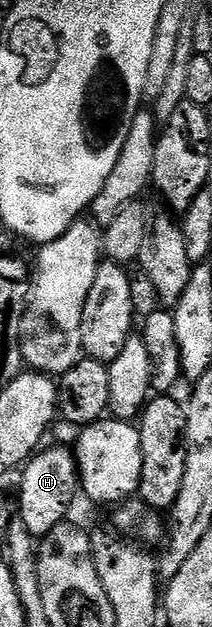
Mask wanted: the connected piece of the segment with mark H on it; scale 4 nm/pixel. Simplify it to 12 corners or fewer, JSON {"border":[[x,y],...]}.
{"border":[[70,447],[22,465],[17,519],[32,538],[64,523],[81,492]]}

